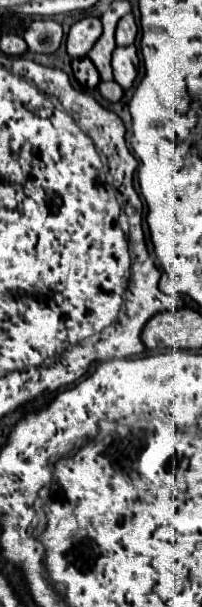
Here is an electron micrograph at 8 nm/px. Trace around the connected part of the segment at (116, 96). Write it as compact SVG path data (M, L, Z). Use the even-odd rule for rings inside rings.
M100 82L98 84L98 92L102 94L102 98L106 98L108 102L118 102L122 98L122 88L116 82Z

